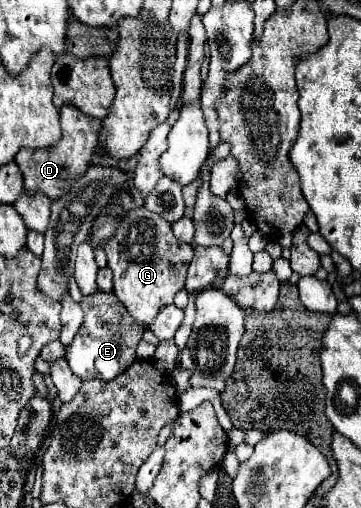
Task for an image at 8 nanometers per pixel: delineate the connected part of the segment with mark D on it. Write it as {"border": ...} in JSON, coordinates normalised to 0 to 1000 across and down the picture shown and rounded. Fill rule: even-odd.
{"border":[[[177,207],[166,215],[166,242],[172,242],[172,274],[161,285],[133,293],[61,293],[44,305],[44,325],[55,329],[66,344],[66,368],[78,384],[122,380],[139,392],[166,392],[166,384],[188,380],[188,368],[244,337],[255,309],[266,305],[271,285],[271,262],[277,262],[277,238],[238,230],[227,219],[216,219],[199,207]]]}

